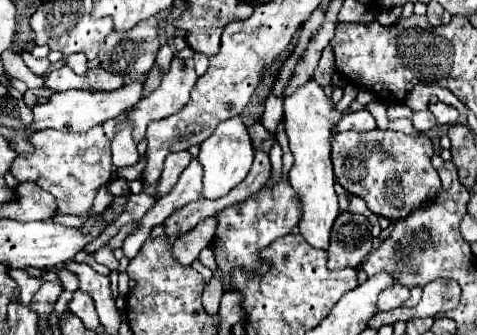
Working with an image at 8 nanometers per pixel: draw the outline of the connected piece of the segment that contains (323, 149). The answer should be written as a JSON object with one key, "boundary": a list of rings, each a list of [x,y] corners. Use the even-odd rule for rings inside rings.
{"boundary":[[[308,80],[296,92],[284,98],[284,128],[290,140],[290,150],[294,154],[294,166],[288,174],[288,180],[294,192],[298,194],[302,208],[302,218],[298,222],[298,228],[310,246],[322,250],[328,250],[330,230],[336,216],[340,214],[338,198],[334,192],[332,160],[330,160],[330,138],[340,118],[342,112],[336,110],[334,100],[328,98],[320,88],[320,84],[314,80]]]}

